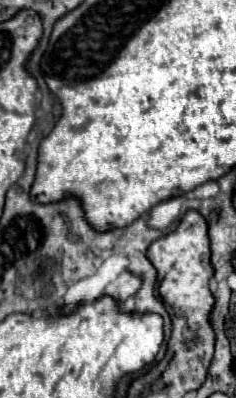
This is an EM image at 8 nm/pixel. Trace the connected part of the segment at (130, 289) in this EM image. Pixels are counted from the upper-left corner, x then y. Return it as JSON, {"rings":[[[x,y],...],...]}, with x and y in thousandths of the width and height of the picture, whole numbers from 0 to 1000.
{"rings":[[[530,681],[445,721],[436,741],[487,741],[487,751],[504,751],[504,761],[521,761],[538,746],[572,741],[589,721],[597,721],[597,696]]]}

